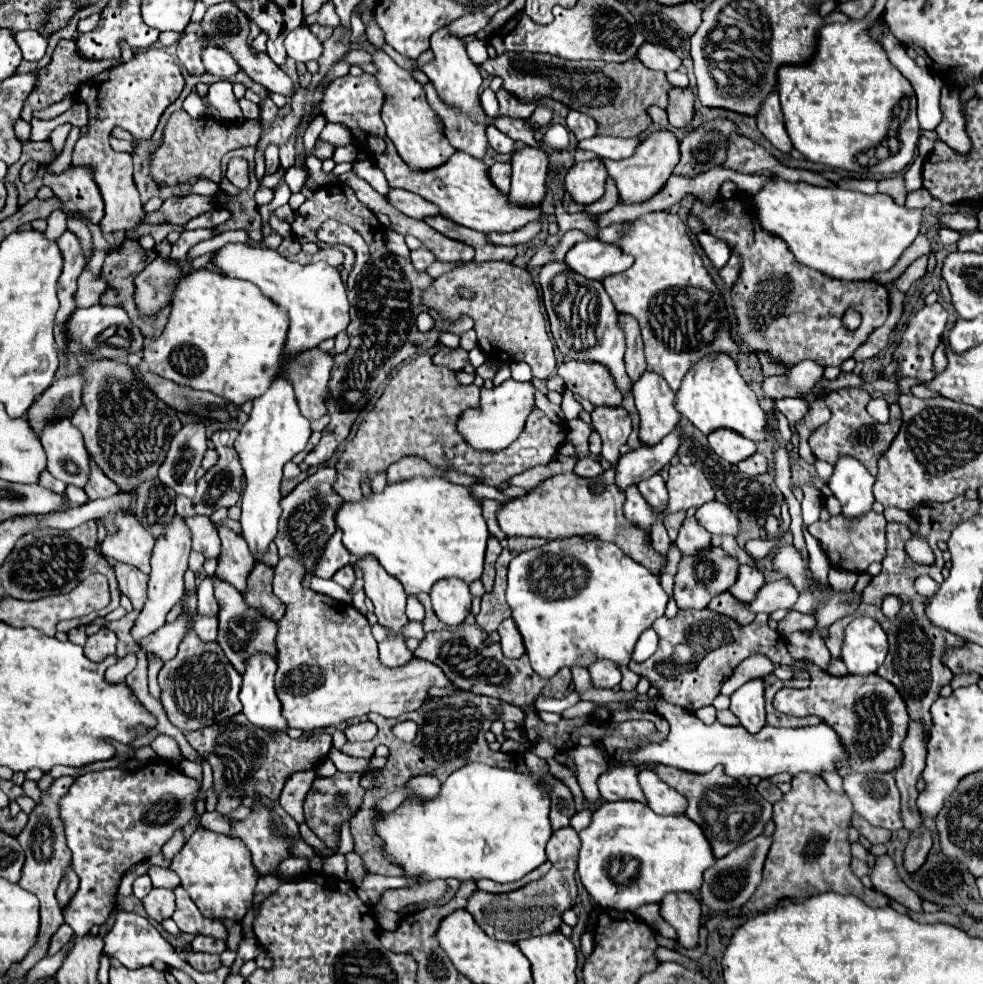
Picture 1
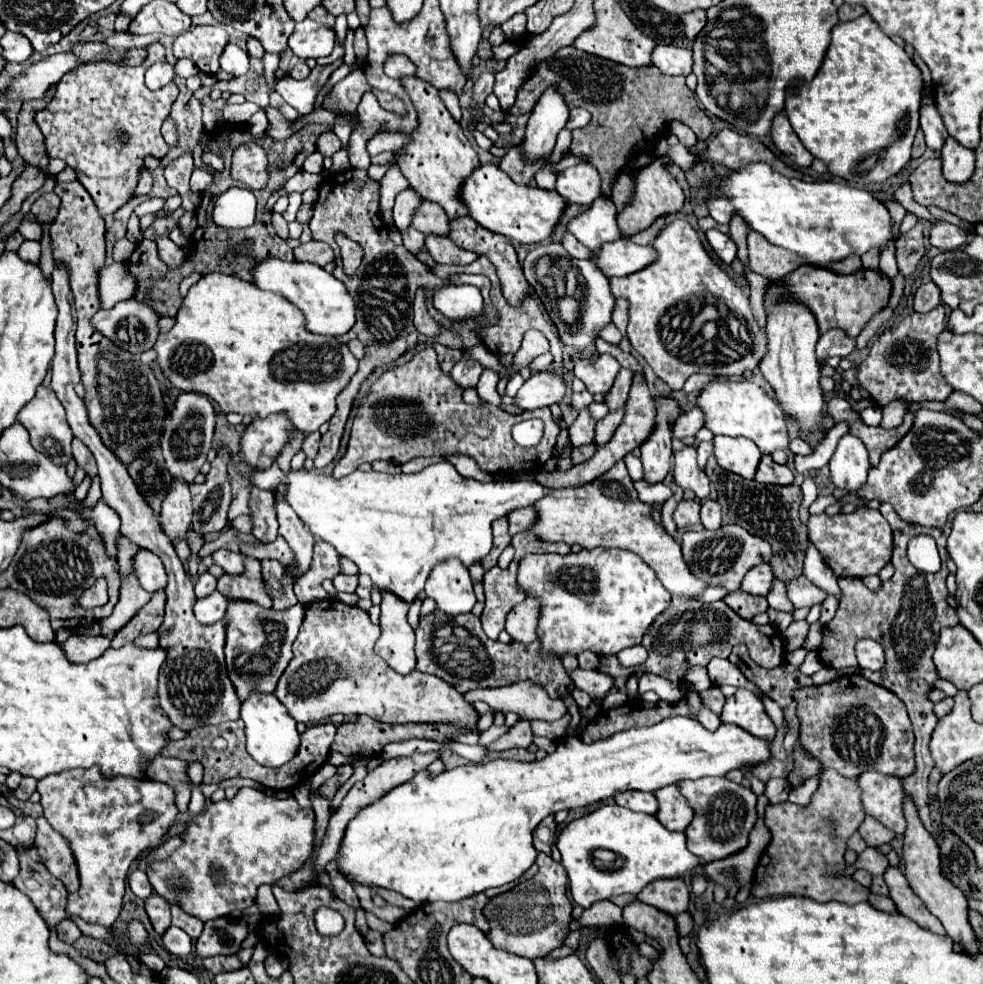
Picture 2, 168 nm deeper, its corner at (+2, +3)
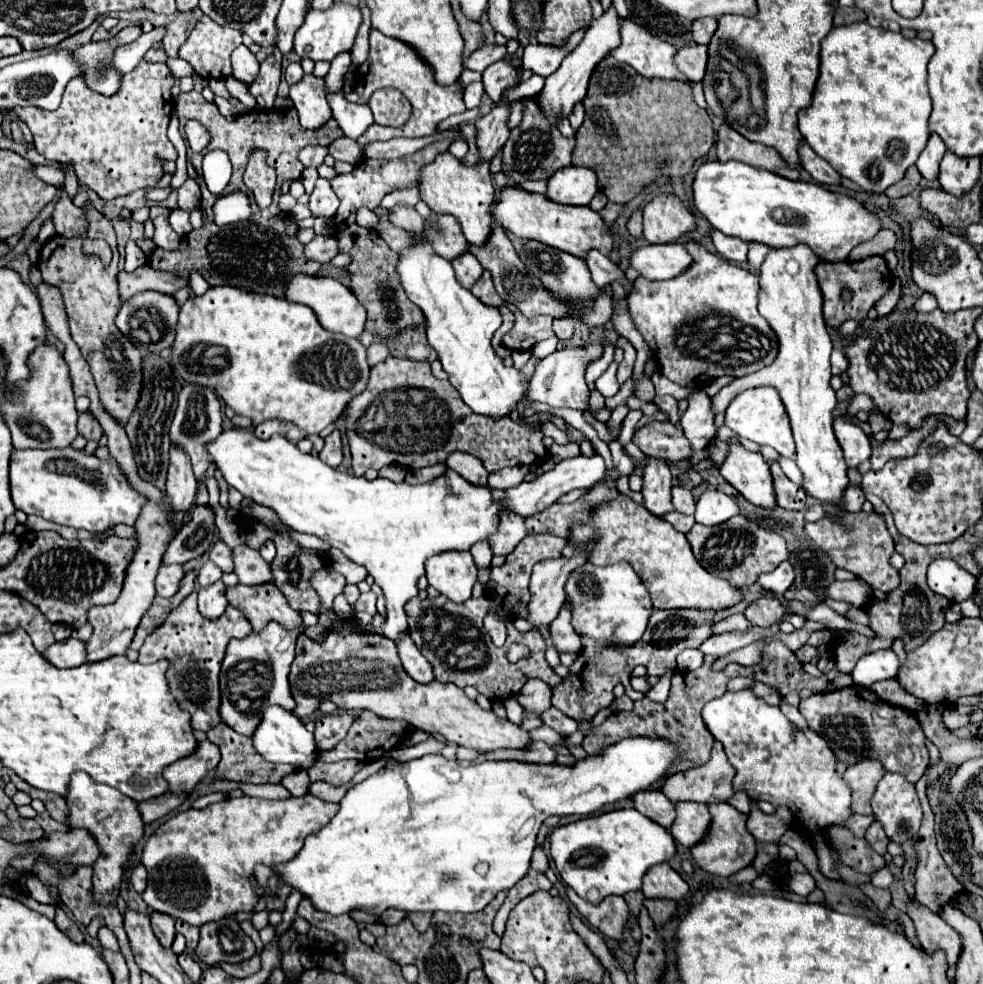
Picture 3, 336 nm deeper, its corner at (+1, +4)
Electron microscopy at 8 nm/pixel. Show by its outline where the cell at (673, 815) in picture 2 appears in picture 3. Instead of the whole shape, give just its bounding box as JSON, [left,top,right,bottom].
[670,803,712,849]

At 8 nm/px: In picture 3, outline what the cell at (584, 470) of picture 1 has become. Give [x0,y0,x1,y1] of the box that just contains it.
[632,423,692,463]

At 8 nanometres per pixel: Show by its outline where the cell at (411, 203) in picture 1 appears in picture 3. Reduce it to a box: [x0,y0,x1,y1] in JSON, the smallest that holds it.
[428,215,468,261]

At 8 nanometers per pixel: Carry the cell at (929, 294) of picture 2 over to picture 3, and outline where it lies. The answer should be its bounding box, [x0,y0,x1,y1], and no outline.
[914,293,936,313]

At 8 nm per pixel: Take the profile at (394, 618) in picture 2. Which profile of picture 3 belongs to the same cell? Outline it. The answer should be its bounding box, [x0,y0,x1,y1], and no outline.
[398,635,434,683]

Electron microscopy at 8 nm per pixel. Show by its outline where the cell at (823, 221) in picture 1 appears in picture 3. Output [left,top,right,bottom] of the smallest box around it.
[694,161,880,261]

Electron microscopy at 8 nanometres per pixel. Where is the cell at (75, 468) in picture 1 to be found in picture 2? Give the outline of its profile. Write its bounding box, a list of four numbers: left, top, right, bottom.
[17,386,73,466]

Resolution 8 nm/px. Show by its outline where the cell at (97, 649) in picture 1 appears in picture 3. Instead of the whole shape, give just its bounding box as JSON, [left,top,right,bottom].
[44,639,84,669]

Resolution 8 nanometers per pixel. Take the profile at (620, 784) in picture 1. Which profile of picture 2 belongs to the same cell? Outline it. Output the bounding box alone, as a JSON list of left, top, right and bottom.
[613,790,657,814]

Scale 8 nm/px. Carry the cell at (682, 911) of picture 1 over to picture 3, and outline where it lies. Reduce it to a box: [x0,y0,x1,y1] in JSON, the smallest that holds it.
[642,863,688,901]

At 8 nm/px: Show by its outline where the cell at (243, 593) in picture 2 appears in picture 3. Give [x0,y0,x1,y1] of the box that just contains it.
[226,585,302,633]

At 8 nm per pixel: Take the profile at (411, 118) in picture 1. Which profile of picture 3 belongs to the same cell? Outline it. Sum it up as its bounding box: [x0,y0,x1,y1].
[418,153,494,247]

